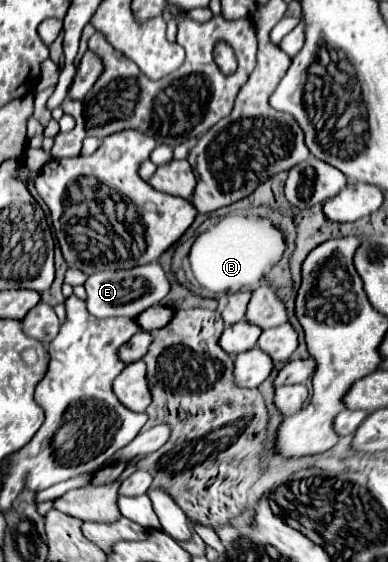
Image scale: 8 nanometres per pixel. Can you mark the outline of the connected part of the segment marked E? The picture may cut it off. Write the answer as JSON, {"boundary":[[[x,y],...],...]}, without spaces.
{"boundary":[[[147,263],[127,271],[97,271],[85,281],[87,311],[95,317],[137,317],[147,307],[157,305],[169,293],[169,281],[159,263]]]}

